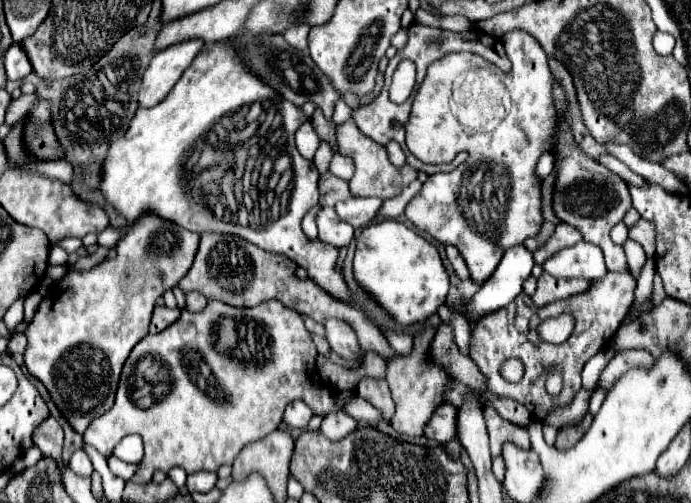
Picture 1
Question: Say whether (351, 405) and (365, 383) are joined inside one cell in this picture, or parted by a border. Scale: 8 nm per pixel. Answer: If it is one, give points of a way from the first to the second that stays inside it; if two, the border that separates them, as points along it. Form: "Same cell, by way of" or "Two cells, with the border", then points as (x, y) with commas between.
Two cells, with the border (355, 393), (374, 408), (377, 408), (381, 412), (383, 421)

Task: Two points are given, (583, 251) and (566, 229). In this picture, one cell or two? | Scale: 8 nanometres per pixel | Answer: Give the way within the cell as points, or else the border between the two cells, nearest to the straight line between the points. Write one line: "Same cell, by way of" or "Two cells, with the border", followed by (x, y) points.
Two cells, with the border (543, 265), (547, 259), (554, 257), (555, 253), (558, 253), (561, 249), (571, 248), (571, 245), (576, 245), (578, 242), (583, 241)

